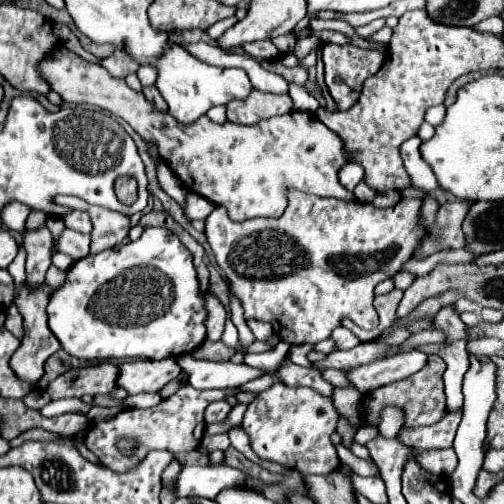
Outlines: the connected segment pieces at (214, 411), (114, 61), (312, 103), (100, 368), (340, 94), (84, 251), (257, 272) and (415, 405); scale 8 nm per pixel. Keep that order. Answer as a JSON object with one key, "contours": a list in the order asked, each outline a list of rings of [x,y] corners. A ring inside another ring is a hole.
{"contours":[[[[215,401],[207,407],[207,413],[205,413],[205,425],[211,425],[211,423],[221,423],[227,419],[231,411],[231,405],[225,403],[225,401]]],[[[117,49],[111,57],[103,59],[101,65],[113,75],[113,77],[127,77],[129,73],[135,73],[139,69],[139,63],[123,49]]],[[[289,83],[289,95],[293,99],[293,109],[297,109],[297,111],[315,113],[319,109],[319,101],[303,85]]],[[[103,361],[91,367],[79,367],[63,373],[55,381],[49,383],[47,393],[51,399],[63,397],[83,397],[83,395],[99,395],[111,393],[117,387],[119,367],[115,363]]],[[[323,45],[323,63],[325,63],[325,83],[341,111],[351,109],[359,97],[363,81],[375,75],[385,61],[385,49],[361,49],[355,45]]],[[[65,229],[57,239],[57,249],[61,253],[75,257],[75,261],[79,261],[79,259],[89,255],[89,235]]],[[[289,189],[288,207],[283,213],[283,217],[279,219],[271,219],[271,217],[255,217],[255,219],[245,219],[245,221],[233,221],[227,215],[225,207],[215,207],[215,211],[207,217],[205,221],[205,235],[207,241],[213,249],[213,255],[219,263],[219,267],[227,273],[229,283],[231,283],[231,291],[241,299],[243,309],[245,309],[245,319],[259,319],[259,321],[267,321],[273,325],[273,333],[331,333],[333,329],[337,329],[341,325],[343,319],[351,319],[355,321],[359,327],[363,329],[373,329],[377,325],[377,313],[373,309],[373,289],[377,283],[393,277],[415,253],[415,249],[421,245],[421,239],[425,237],[425,225],[421,223],[421,199],[401,199],[395,207],[389,209],[377,209],[371,203],[345,203],[345,201],[335,201],[335,199],[321,199],[303,192],[297,192],[295,189]]],[[[429,355],[427,365],[417,371],[415,375],[379,387],[375,391],[371,391],[365,399],[365,423],[367,425],[377,425],[377,415],[385,405],[399,405],[401,409],[405,409],[405,427],[411,425],[433,425],[435,421],[439,421],[439,417],[445,413],[445,393],[443,393],[443,373],[445,373],[445,361],[437,355]]]]}

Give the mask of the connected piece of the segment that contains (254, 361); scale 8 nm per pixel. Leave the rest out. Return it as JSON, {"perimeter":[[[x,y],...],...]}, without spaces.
{"perimeter":[[[271,349],[271,351],[265,351],[265,353],[259,353],[259,355],[245,355],[245,363],[251,365],[251,367],[261,367],[261,369],[275,369],[275,365],[287,355],[289,349]]]}

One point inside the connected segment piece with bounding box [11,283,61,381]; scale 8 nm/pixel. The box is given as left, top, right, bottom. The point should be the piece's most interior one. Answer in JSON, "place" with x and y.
{"place":[38,345]}

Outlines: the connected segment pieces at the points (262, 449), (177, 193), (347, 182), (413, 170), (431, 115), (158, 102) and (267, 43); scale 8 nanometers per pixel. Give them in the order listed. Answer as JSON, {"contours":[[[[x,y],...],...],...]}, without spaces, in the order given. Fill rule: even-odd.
{"contours":[[[[281,381],[257,393],[243,417],[243,429],[251,437],[251,447],[261,459],[281,463],[305,475],[325,475],[339,467],[339,457],[331,443],[335,427],[337,413],[329,397],[309,387],[287,387]]],[[[159,161],[157,163],[157,179],[159,179],[159,185],[161,185],[161,189],[169,195],[169,197],[173,197],[177,203],[185,203],[185,195],[187,195],[187,191],[183,189],[183,185],[179,185],[179,179],[171,173],[171,169],[167,167],[167,163],[165,161]]],[[[347,163],[341,171],[339,171],[339,181],[345,189],[353,191],[357,187],[357,183],[363,179],[363,167],[359,163]]],[[[411,137],[407,139],[403,145],[401,145],[401,157],[403,157],[403,163],[405,163],[405,169],[413,181],[415,187],[419,189],[425,189],[427,193],[435,193],[439,191],[439,183],[435,179],[435,173],[431,173],[431,167],[427,165],[427,161],[421,157],[419,153],[419,137]]],[[[437,105],[437,107],[431,107],[429,113],[425,113],[425,121],[433,127],[437,127],[441,121],[445,119],[445,107],[443,105]]],[[[151,85],[151,87],[143,87],[143,95],[159,109],[159,111],[167,111],[167,103],[165,103],[165,99],[161,97],[161,93],[159,93],[159,89],[155,87],[155,85]]],[[[270,39],[247,43],[243,45],[242,49],[257,59],[267,59],[267,61],[273,61],[273,59],[277,59],[277,57],[281,55],[281,53],[275,49],[275,45],[271,43]]]]}

